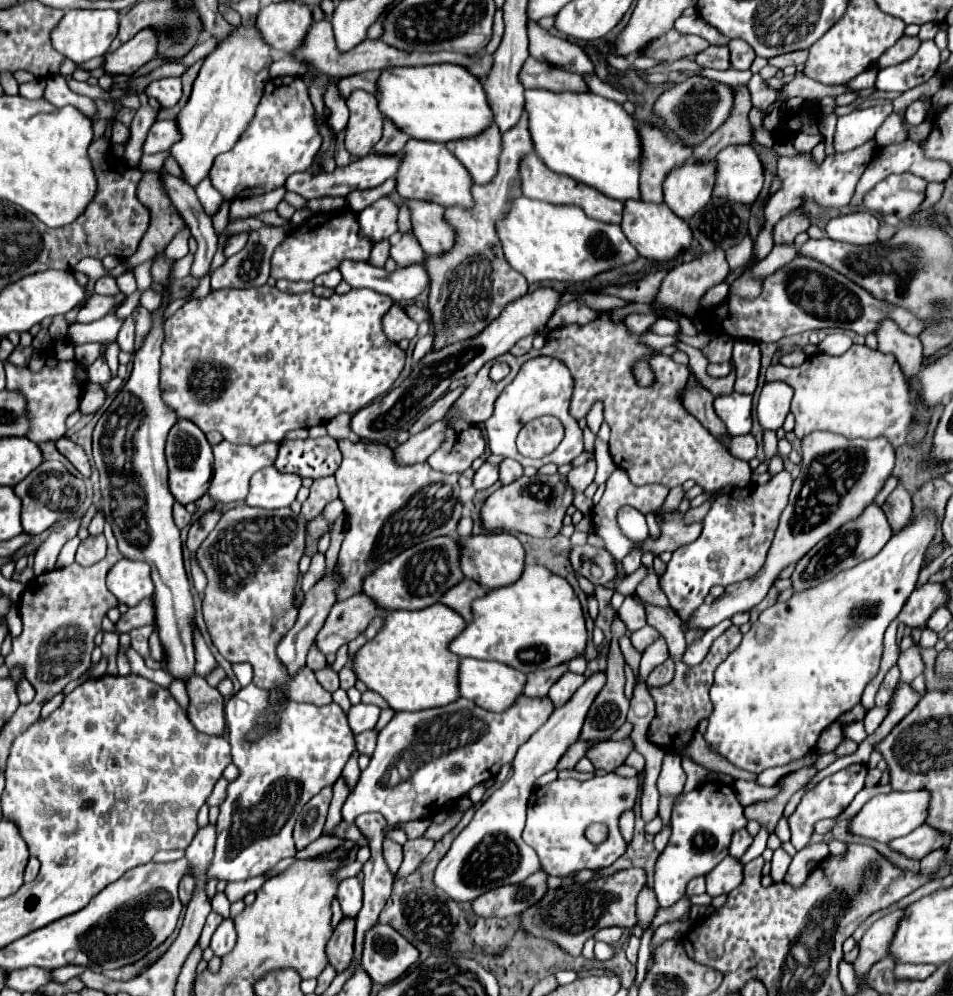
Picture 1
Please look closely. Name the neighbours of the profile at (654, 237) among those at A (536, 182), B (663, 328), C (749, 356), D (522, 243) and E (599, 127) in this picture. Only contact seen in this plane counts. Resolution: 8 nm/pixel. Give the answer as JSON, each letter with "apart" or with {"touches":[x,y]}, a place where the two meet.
{"A":{"touches":[622,213]},"B":"apart","C":"apart","D":{"touches":[628,240]},"E":{"touches":[631,198]}}

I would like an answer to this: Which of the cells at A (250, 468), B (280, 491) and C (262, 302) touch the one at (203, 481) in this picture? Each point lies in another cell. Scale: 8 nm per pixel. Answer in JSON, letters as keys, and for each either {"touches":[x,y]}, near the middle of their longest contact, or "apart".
{"A":{"touches":[212,468]},"B":"apart","C":{"touches":[194,423]}}

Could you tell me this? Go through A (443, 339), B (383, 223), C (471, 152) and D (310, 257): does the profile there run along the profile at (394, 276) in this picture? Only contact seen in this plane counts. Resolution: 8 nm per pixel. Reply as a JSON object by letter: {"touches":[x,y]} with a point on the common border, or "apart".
{"A":{"touches":[428,271]},"B":"apart","C":"apart","D":{"touches":[352,260]}}

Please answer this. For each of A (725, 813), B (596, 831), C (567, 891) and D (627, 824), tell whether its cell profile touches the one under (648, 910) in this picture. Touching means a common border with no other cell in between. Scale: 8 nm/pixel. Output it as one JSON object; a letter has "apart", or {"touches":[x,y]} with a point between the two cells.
{"A":{"touches":[656,897]},"B":"apart","C":{"touches":[636,904]},"D":"apart"}

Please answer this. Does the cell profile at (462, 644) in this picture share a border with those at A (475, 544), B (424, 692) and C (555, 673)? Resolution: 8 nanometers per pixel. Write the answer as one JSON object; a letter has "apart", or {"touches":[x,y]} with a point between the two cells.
{"A":{"touches":[511,583]},"B":{"touches":[451,640]},"C":{"touches":[547,668]}}

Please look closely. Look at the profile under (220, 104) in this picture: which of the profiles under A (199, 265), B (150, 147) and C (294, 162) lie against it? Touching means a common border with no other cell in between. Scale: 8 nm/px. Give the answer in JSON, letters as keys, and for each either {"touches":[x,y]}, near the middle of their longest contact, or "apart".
{"A":{"touches":[187,183]},"B":{"touches":[180,135]},"C":{"touches":[243,131]}}

